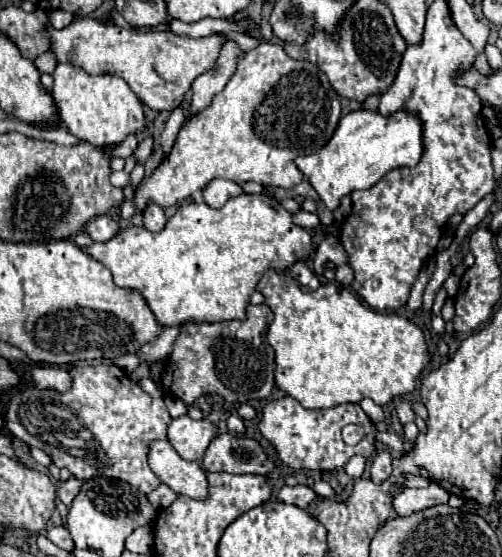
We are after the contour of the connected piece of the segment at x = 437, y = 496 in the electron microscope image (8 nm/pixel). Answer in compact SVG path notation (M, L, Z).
M430 483L426 489L404 489L396 499L394 499L394 511L400 517L408 517L412 513L424 511L434 505L444 505L448 503L448 491L444 491L440 485Z

